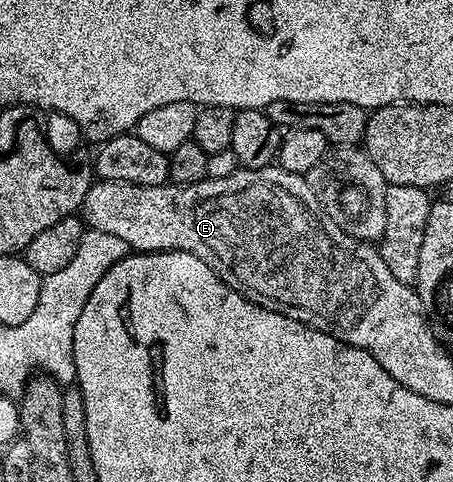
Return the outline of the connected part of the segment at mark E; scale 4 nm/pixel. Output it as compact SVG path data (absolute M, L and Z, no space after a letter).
M277 164L265 166L262 170L239 168L223 178L207 178L205 182L200 184L188 184L187 186L173 184L137 186L127 182L98 180L91 185L89 192L84 196L80 207L80 217L89 229L116 236L134 252L156 254L160 250L183 250L192 256L200 256L200 260L204 260L204 264L208 264L208 268L212 268L212 272L216 272L216 276L220 280L227 282L233 290L240 292L248 300L252 300L252 304L260 304L260 308L268 308L272 312L288 316L300 324L316 328L341 342L354 340L355 345L358 330L364 328L366 322L370 322L372 328L376 324L376 328L406 328L406 332L410 332L410 334L426 334L424 324L427 319L422 311L422 302L418 299L415 287L400 284L400 280L396 280L396 276L392 276L392 272L388 272L388 264L384 264L381 253L377 249L373 250L375 247L371 243L360 242L357 238L345 234L328 216L328 212L324 212L320 200L316 200L316 192L312 192L309 182L303 175L283 170Z

